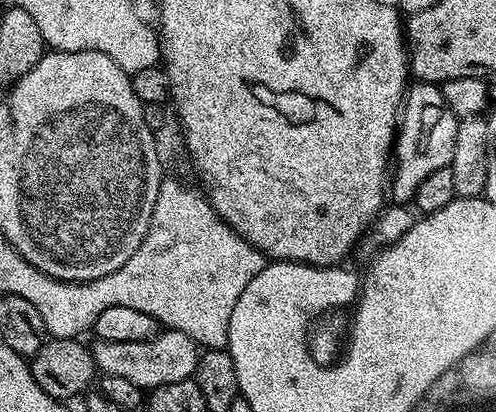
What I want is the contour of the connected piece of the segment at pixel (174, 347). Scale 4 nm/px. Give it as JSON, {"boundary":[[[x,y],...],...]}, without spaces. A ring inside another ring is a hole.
{"boundary":[[[163,329],[151,342],[99,342],[92,346],[94,365],[103,375],[120,376],[132,380],[143,391],[155,390],[164,384],[176,384],[176,380],[193,378],[198,367],[199,347],[184,332]]]}

